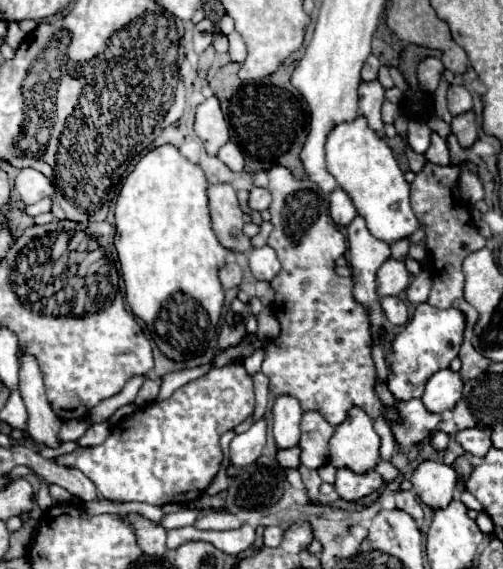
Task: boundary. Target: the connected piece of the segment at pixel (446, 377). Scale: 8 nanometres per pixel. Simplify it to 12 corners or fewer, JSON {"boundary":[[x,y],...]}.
{"boundary":[[453,369],[427,381],[423,403],[443,413],[457,405],[463,381]]}

